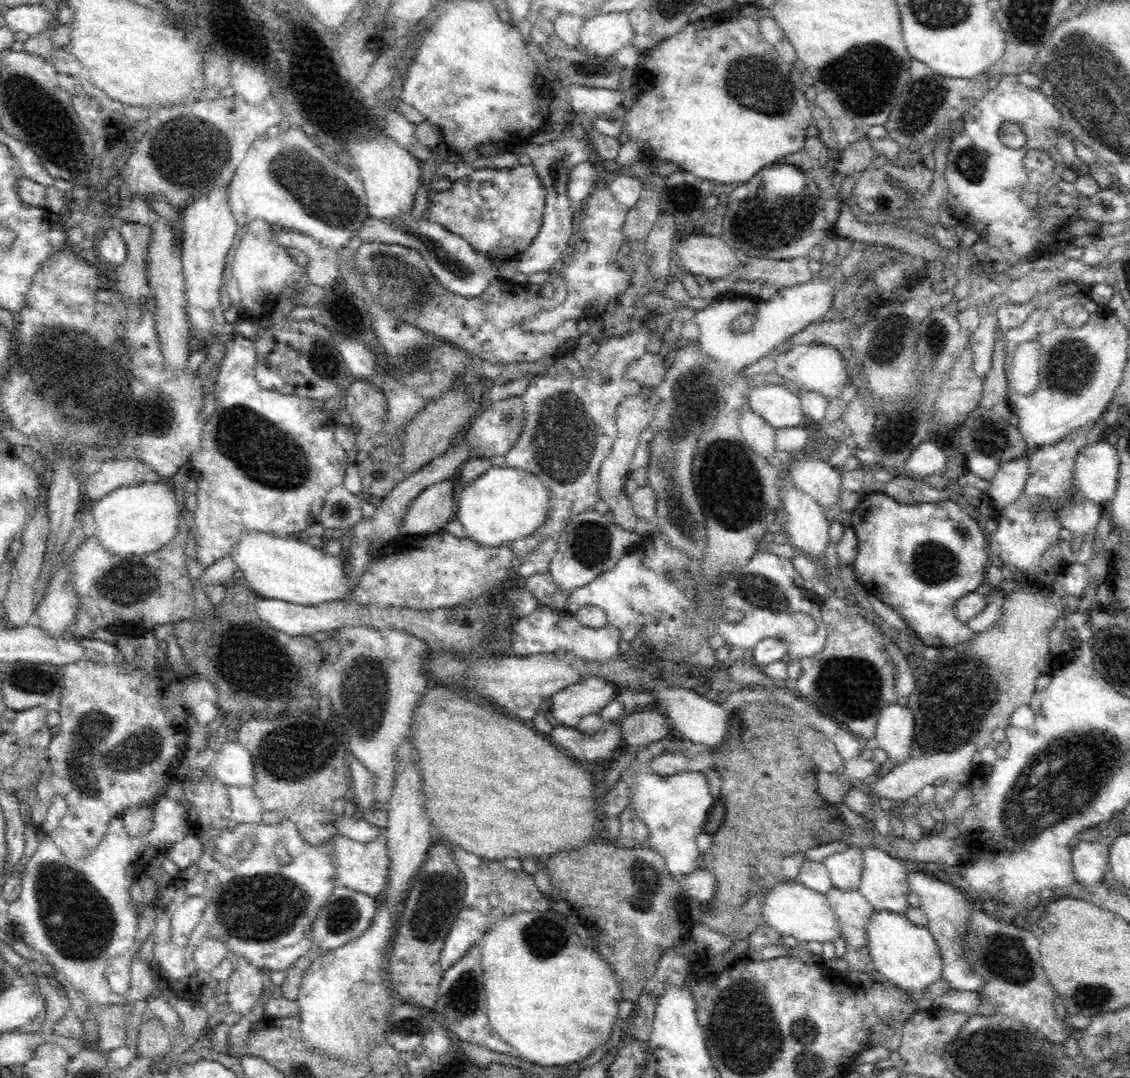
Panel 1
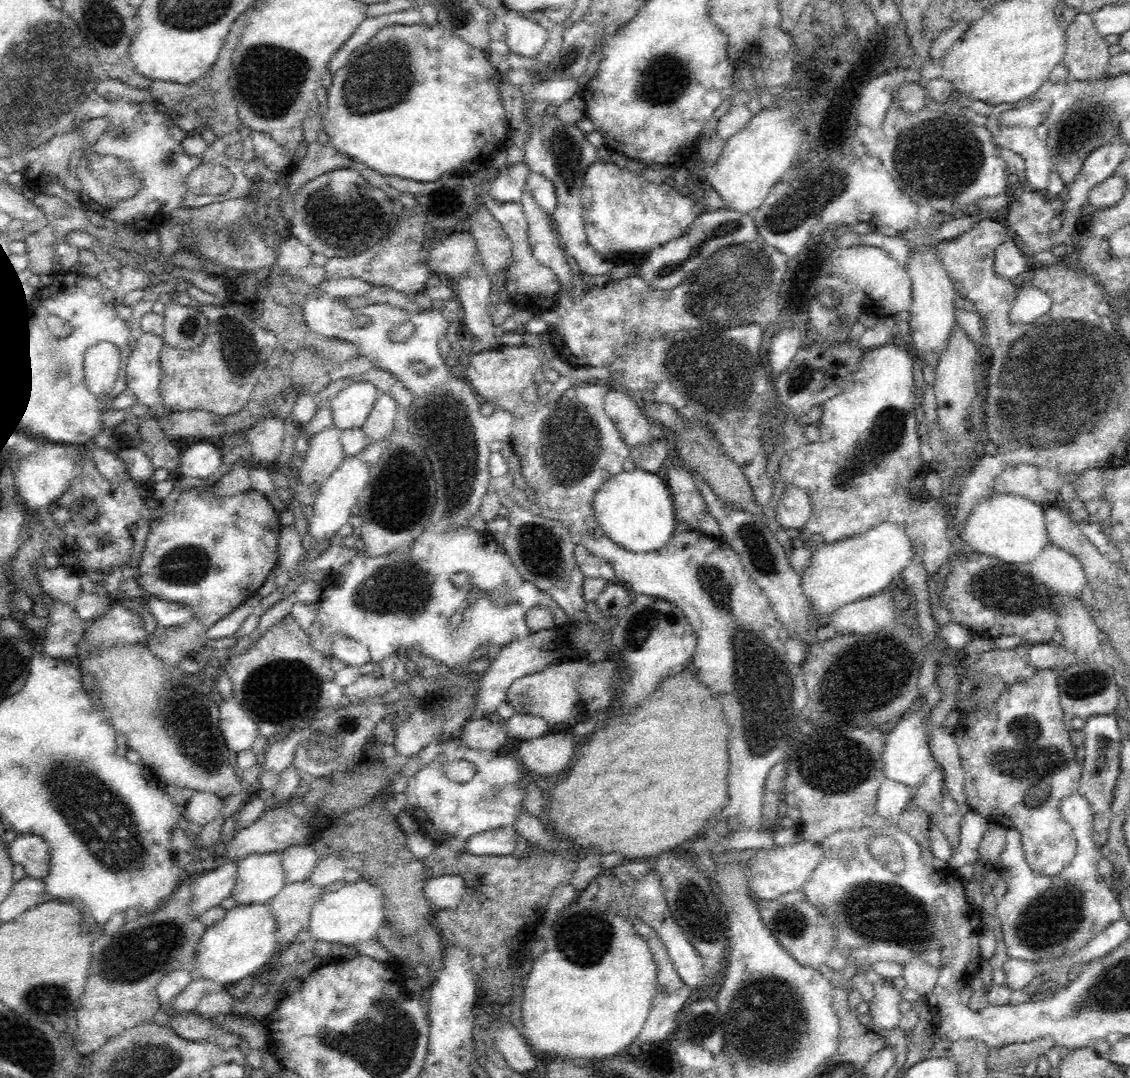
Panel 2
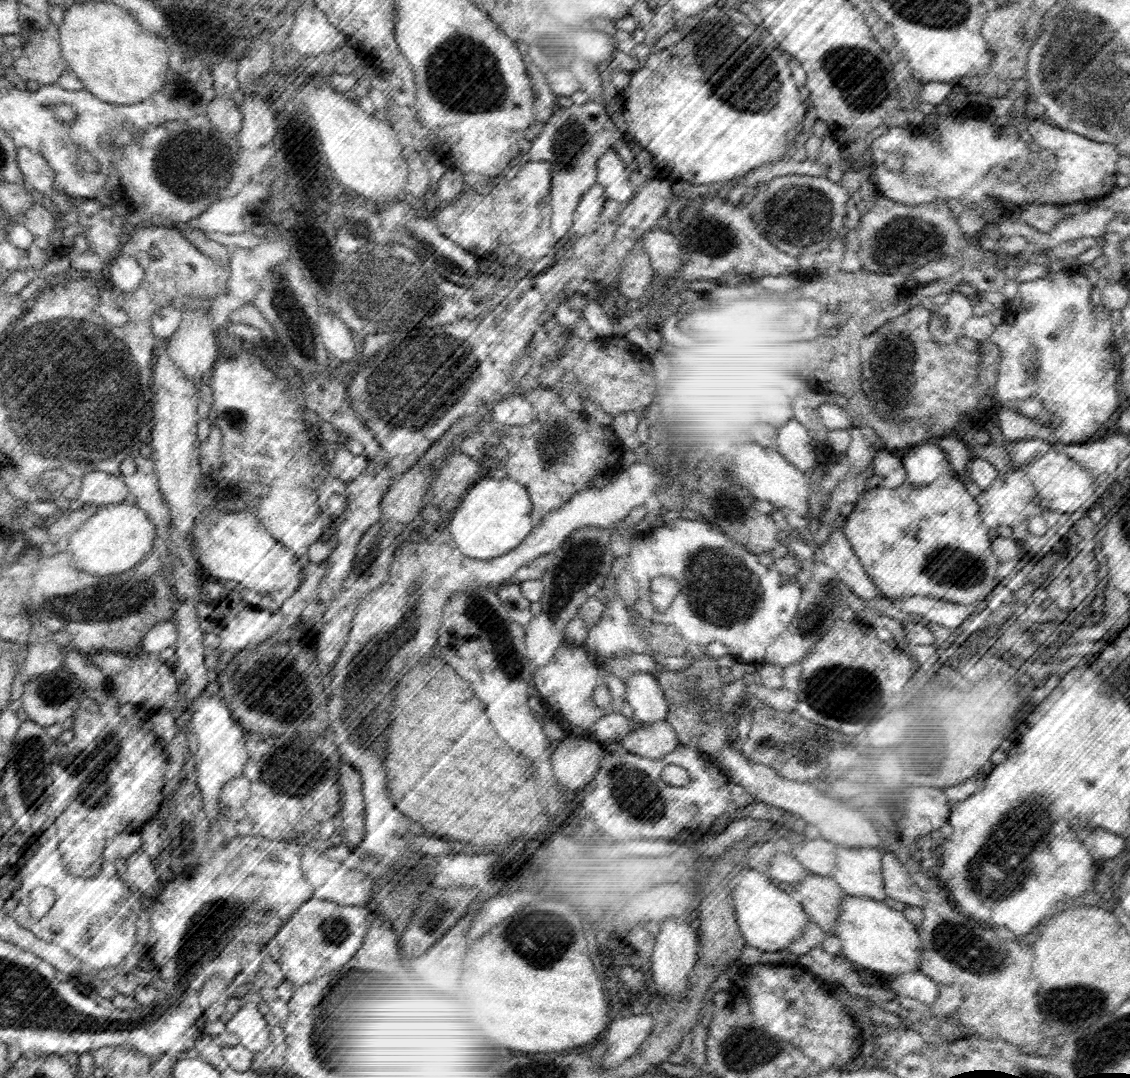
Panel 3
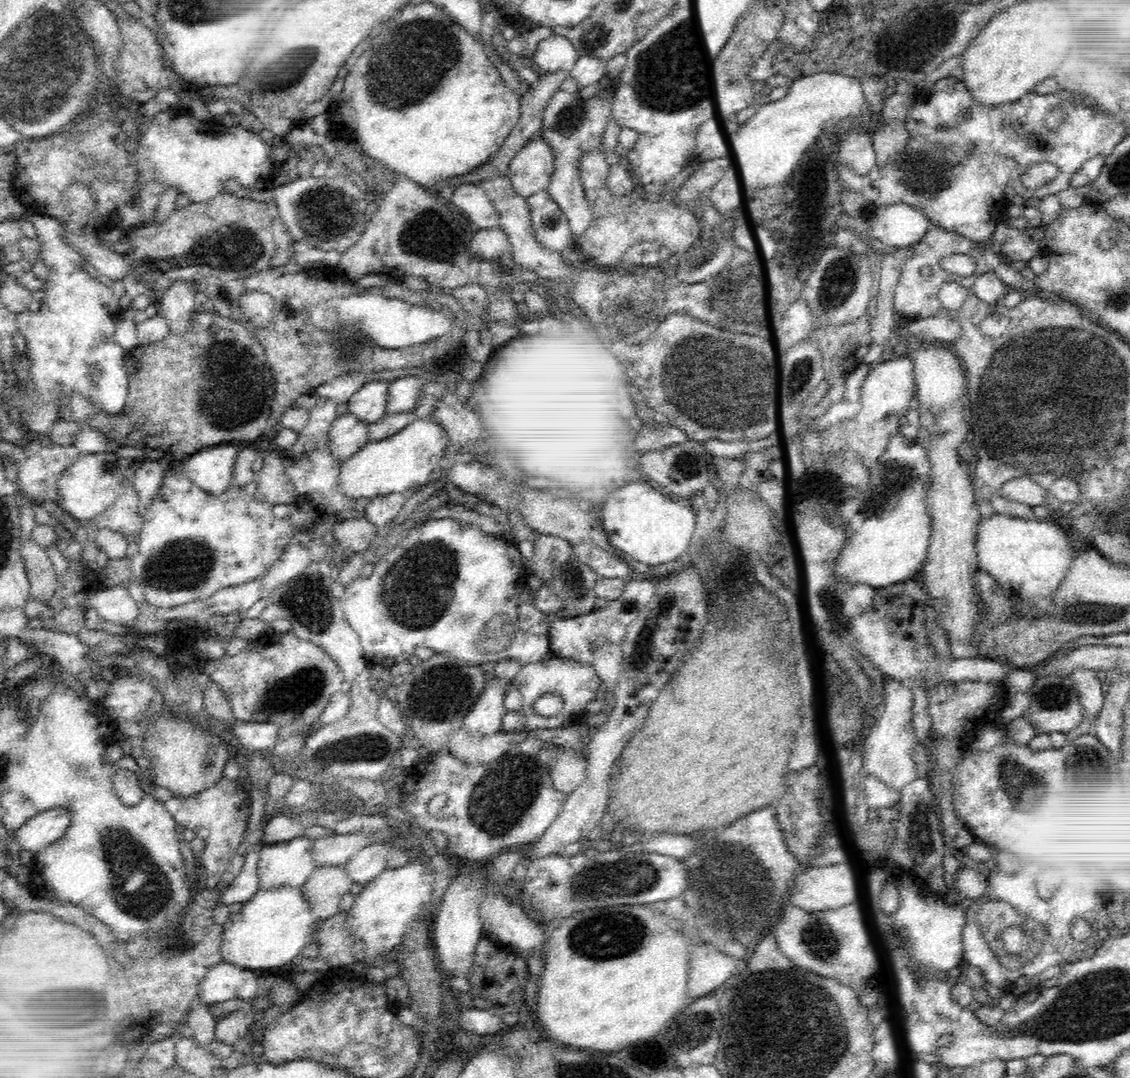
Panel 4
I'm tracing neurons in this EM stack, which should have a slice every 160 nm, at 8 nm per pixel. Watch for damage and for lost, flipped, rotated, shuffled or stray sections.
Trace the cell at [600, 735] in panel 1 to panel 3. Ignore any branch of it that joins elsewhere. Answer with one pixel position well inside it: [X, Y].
[574, 763]

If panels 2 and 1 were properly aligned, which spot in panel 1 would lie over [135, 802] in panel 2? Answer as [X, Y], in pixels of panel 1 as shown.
[994, 802]

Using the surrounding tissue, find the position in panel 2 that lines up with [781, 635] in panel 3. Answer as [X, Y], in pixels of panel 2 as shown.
[348, 635]

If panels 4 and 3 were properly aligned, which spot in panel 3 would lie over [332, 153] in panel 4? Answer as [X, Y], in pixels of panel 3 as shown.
[804, 154]

